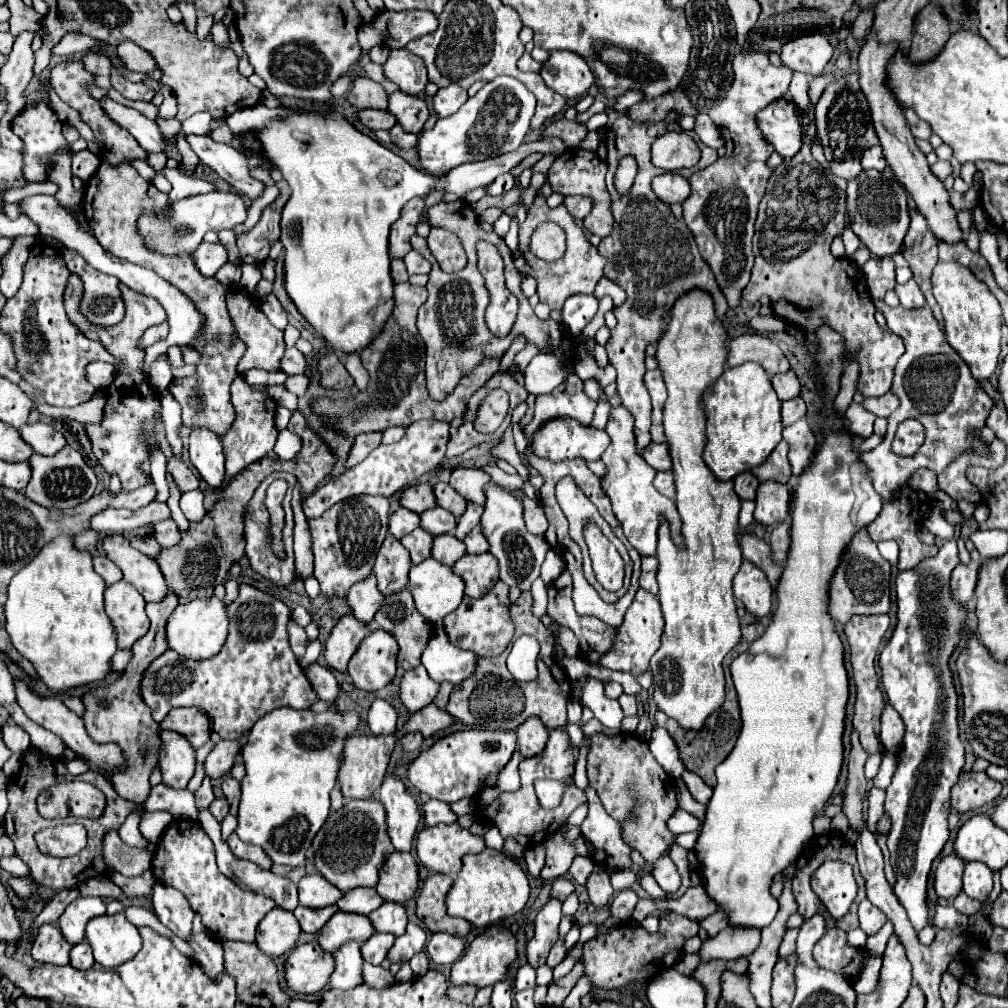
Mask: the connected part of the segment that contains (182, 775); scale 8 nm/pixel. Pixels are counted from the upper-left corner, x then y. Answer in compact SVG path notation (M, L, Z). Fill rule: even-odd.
M161 732L161 740L163 750L159 768L163 772L163 784L185 788L195 774L195 748L177 732Z

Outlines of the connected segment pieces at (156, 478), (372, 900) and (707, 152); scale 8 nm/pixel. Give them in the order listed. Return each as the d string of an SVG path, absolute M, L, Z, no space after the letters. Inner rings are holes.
M151 448L151 478L153 478L153 484L157 488L157 500L163 500L167 502L169 498L169 488L167 488L167 480L165 480L165 456L161 450L157 448Z
M353 888L343 894L343 898L337 902L339 910L365 914L369 916L373 910L377 910L385 900L377 894L375 888Z
M699 140L699 146L701 146L701 162L699 162L697 166L693 166L691 170L685 170L685 172L683 172L683 176L687 176L687 178L689 178L693 172L697 172L697 170L701 170L701 168L705 168L705 166L709 166L709 164L713 164L713 162L717 160L717 150L705 146L701 140Z

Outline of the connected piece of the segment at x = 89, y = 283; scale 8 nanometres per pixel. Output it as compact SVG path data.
M65 248L63 258L69 272L77 272L83 280L85 296L81 300L81 312L89 318L89 322L99 326L115 326L117 322L121 322L125 312L119 292L119 280L91 268L91 264L87 264L87 260L79 256L79 252Z

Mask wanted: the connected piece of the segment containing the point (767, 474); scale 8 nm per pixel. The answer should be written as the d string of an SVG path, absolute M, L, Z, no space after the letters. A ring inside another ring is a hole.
M781 440L777 444L777 448L771 452L771 456L761 464L755 466L751 472L761 480L775 480L775 482L789 482L791 478L791 466L787 460L787 452L789 452L789 444L785 440Z

